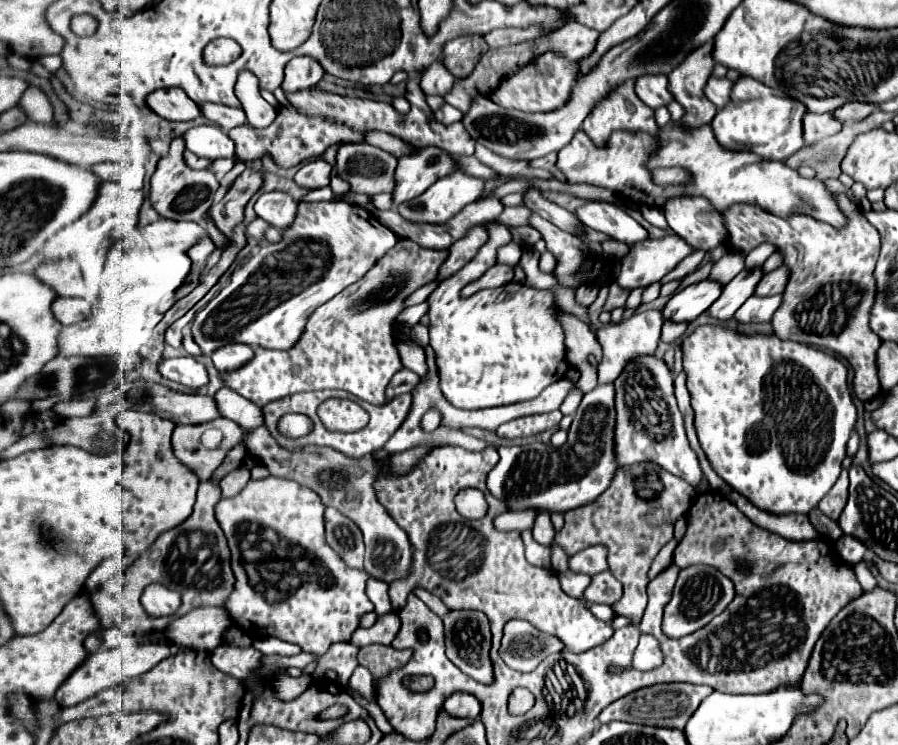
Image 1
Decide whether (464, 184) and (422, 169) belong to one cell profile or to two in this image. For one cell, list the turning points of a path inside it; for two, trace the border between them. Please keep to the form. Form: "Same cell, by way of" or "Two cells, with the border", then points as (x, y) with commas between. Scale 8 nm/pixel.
Two cells, with the border (394, 206), (419, 197), (435, 181), (450, 175), (457, 169)

